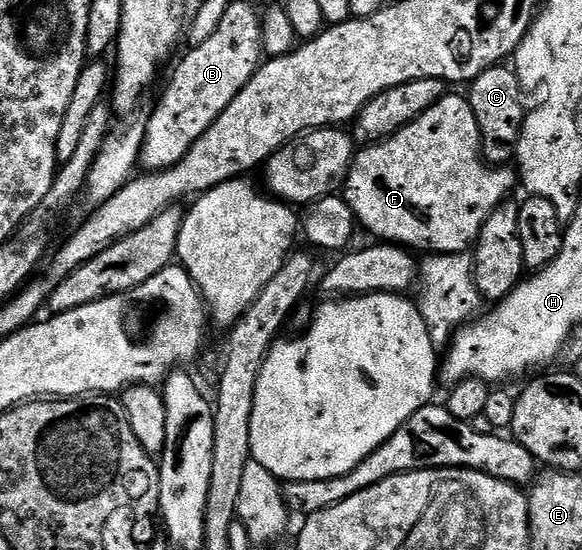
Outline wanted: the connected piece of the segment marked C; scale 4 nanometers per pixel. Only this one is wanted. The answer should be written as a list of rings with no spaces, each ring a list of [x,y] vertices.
[[[500,63],[487,69],[470,82],[469,100],[473,107],[473,115],[477,115],[477,127],[483,144],[483,159],[492,167],[503,167],[514,162],[519,136],[523,130],[523,96],[525,90],[514,68]]]

